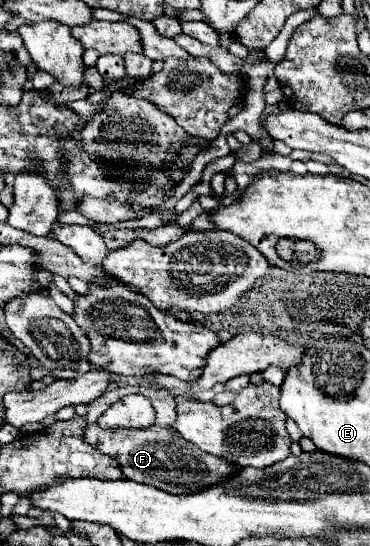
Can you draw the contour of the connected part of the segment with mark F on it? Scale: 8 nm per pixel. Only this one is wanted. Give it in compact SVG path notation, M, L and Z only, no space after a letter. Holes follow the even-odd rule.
M109 386L105 396L99 396L93 400L93 404L87 404L87 436L85 442L93 444L99 448L103 454L109 454L119 460L121 470L127 480L141 482L155 486L159 490L171 492L171 494L193 494L197 490L203 490L207 486L213 486L221 482L225 476L233 474L237 470L235 464L229 464L223 458L211 456L207 452L201 452L197 446L189 444L183 440L171 424L177 418L177 398L169 394L165 388L155 388L155 386ZM127 394L143 394L151 400L155 412L157 412L157 422L149 428L115 428L115 430L103 430L97 424L97 418L109 408L109 404L121 400Z

